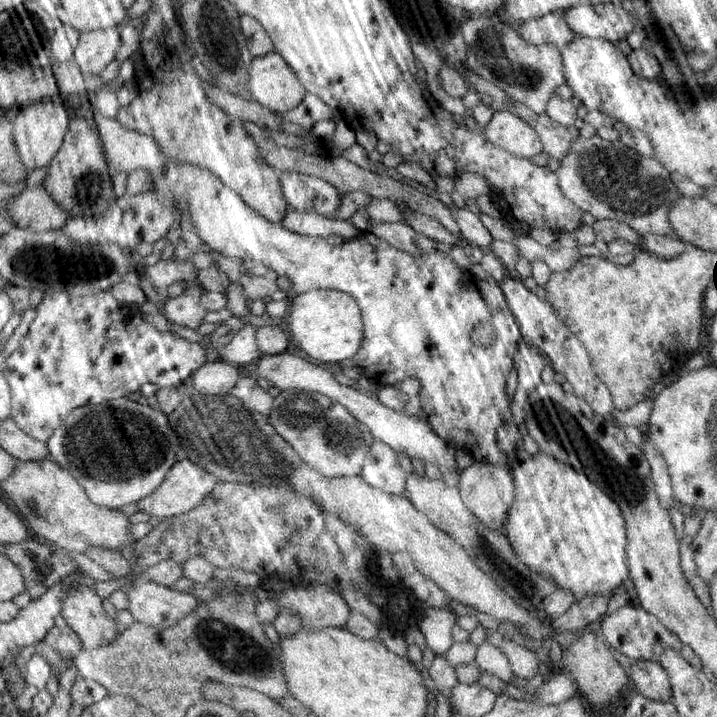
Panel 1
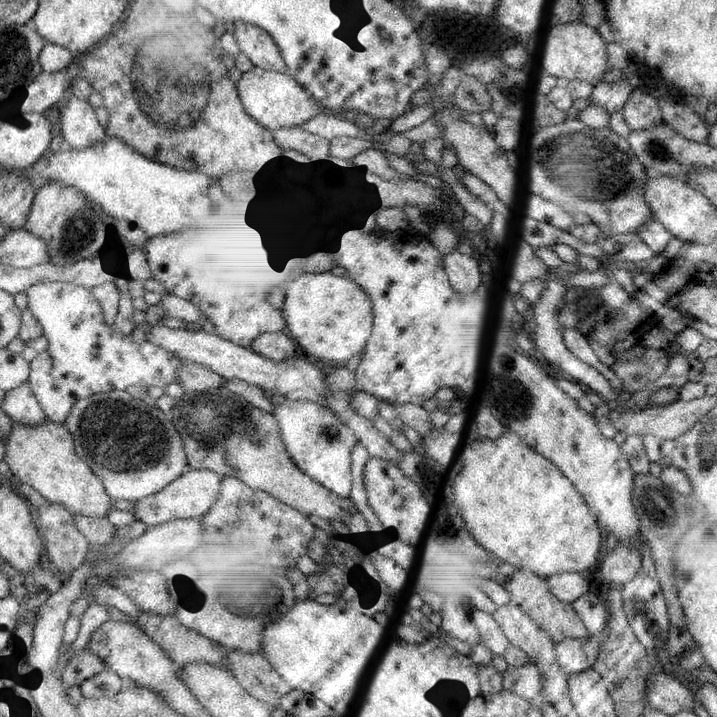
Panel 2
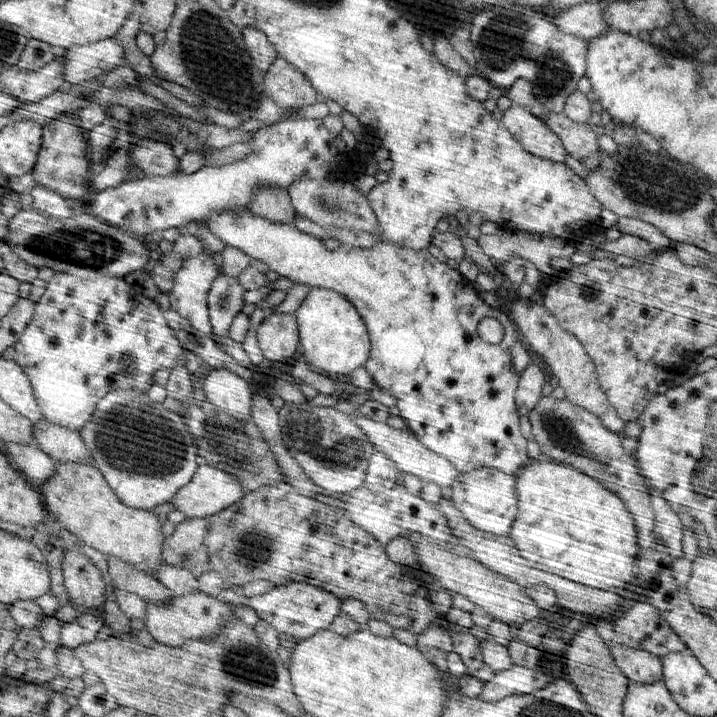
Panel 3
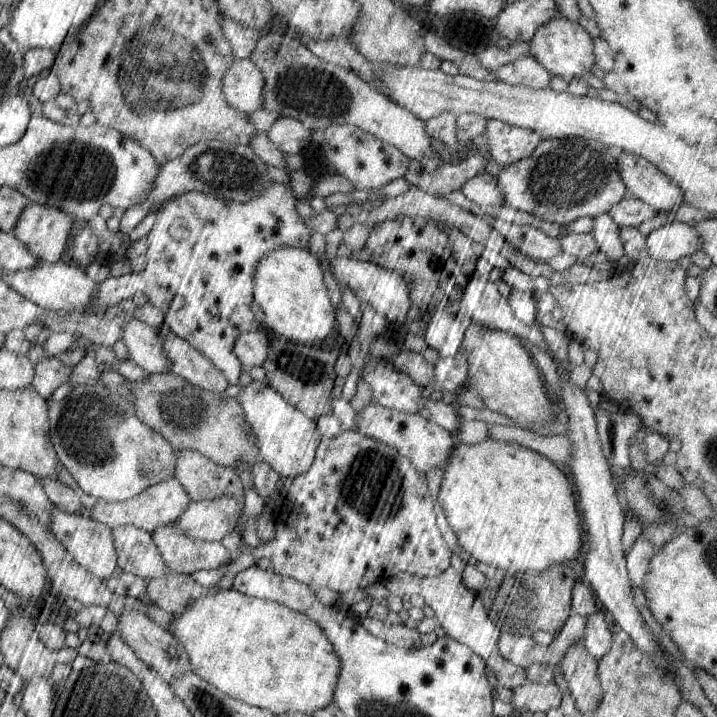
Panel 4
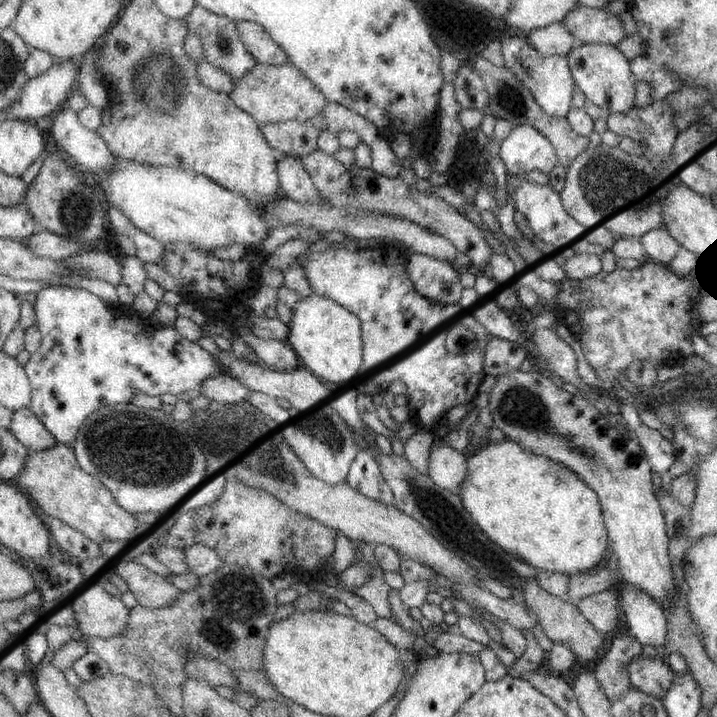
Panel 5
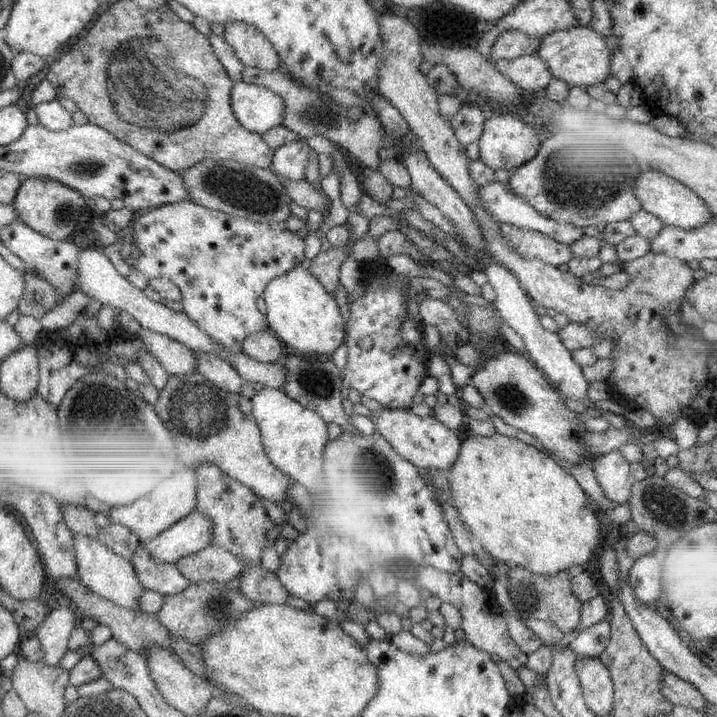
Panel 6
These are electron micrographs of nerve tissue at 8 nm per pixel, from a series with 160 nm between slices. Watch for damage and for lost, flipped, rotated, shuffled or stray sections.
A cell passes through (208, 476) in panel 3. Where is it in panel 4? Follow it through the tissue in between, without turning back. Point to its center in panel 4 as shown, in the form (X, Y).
(163, 504)

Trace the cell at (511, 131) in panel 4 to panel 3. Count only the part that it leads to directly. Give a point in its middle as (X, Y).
(530, 132)

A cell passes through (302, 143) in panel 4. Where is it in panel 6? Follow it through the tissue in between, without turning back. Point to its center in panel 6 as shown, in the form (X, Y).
(291, 161)

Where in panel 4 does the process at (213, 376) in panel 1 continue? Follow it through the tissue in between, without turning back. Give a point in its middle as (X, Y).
(145, 344)

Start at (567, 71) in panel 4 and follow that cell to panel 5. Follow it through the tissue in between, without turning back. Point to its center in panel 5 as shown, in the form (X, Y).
(604, 75)

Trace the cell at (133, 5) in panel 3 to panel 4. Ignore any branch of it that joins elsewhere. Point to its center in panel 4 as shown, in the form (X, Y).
(53, 8)

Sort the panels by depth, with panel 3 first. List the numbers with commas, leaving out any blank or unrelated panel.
3, 1, 5, 2, 6, 4

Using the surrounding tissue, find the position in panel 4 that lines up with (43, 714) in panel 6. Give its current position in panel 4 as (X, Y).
(45, 694)

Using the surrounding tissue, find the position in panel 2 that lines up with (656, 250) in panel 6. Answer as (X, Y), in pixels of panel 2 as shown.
(648, 252)

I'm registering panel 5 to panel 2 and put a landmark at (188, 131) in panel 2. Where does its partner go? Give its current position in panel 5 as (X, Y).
(182, 131)

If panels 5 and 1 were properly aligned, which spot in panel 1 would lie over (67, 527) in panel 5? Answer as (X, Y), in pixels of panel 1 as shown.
(39, 526)

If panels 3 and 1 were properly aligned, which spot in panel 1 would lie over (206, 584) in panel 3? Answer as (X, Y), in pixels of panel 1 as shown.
(200, 579)

